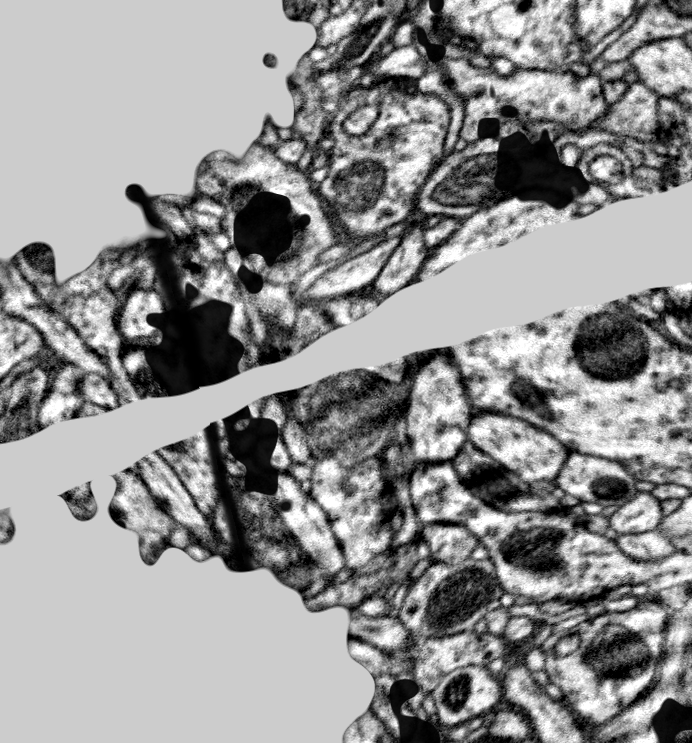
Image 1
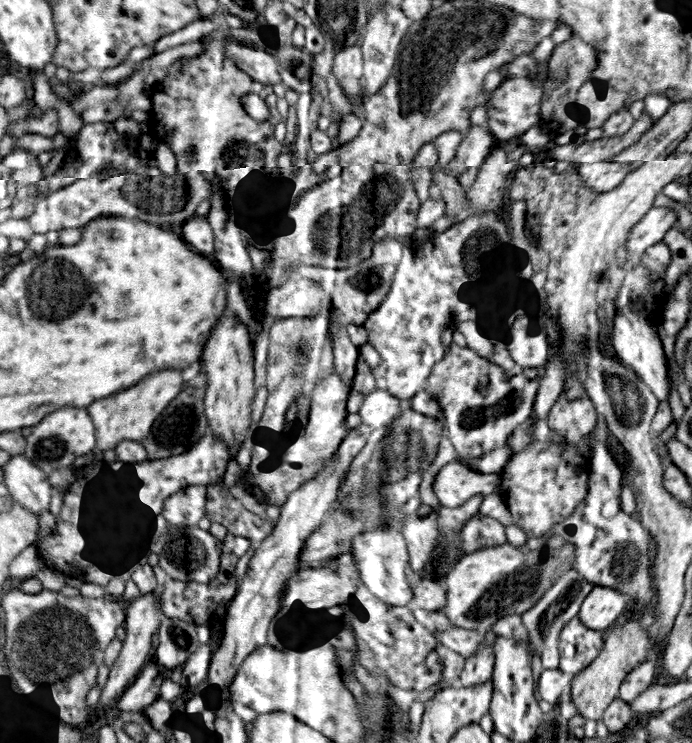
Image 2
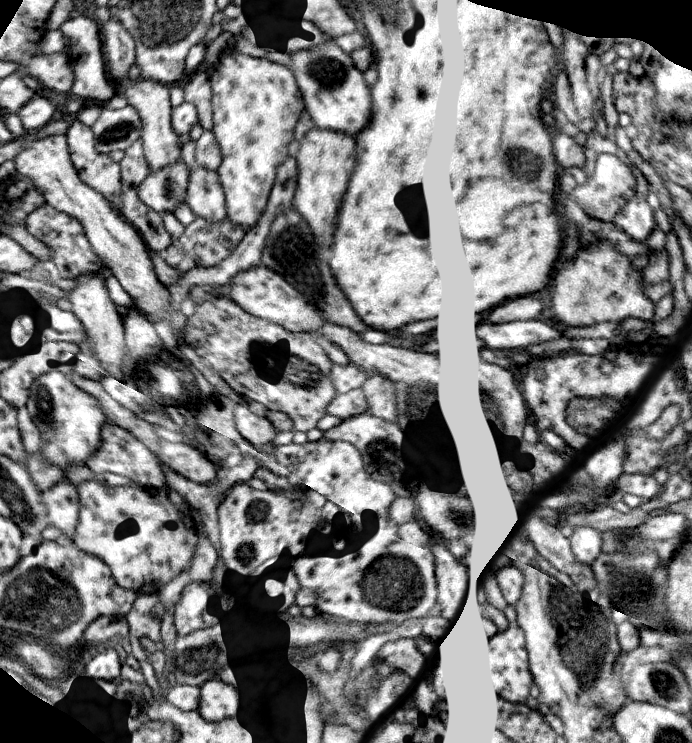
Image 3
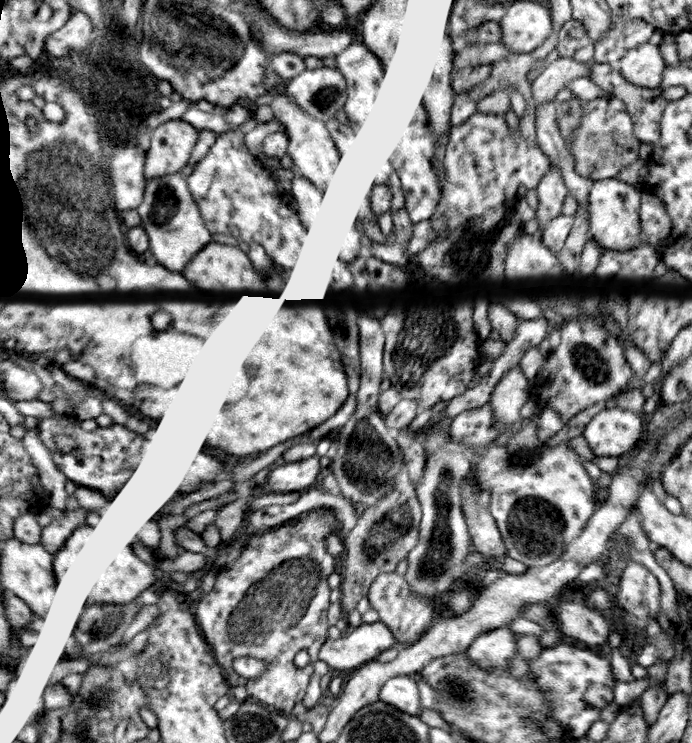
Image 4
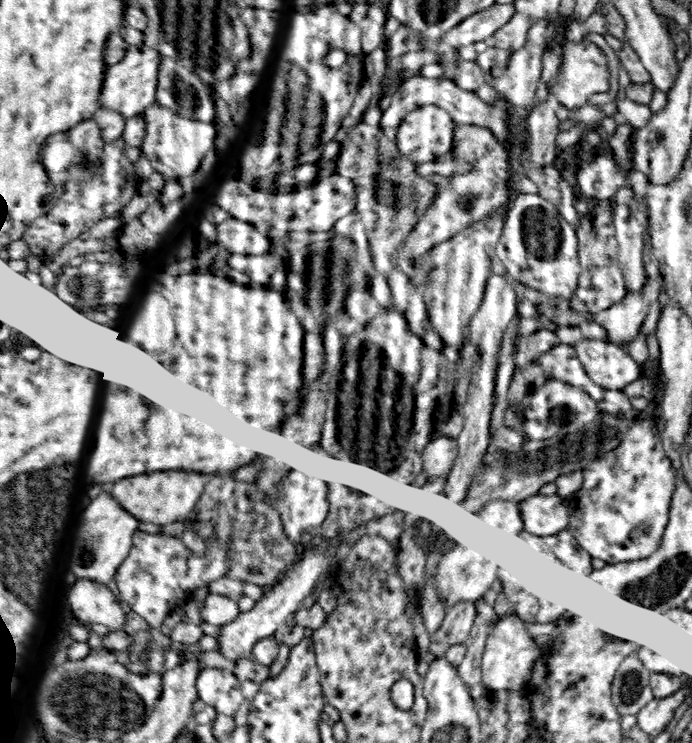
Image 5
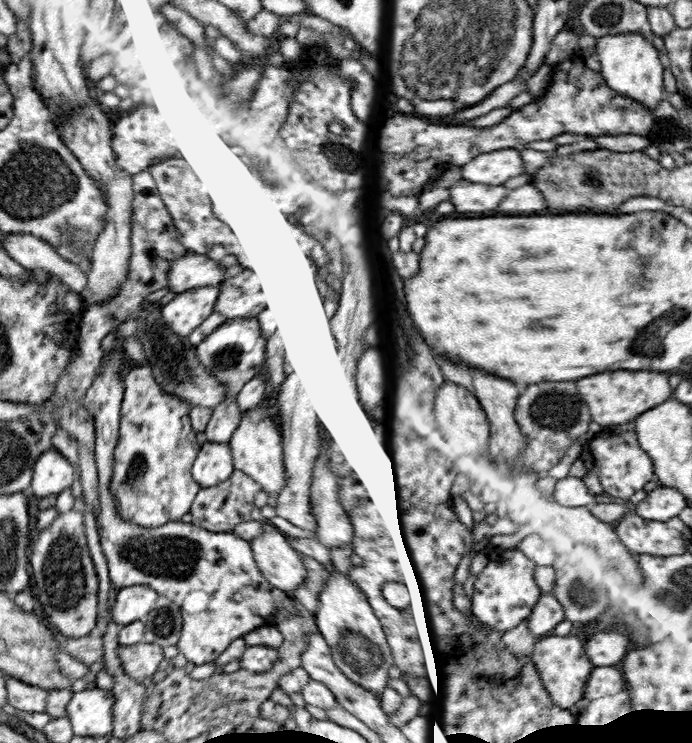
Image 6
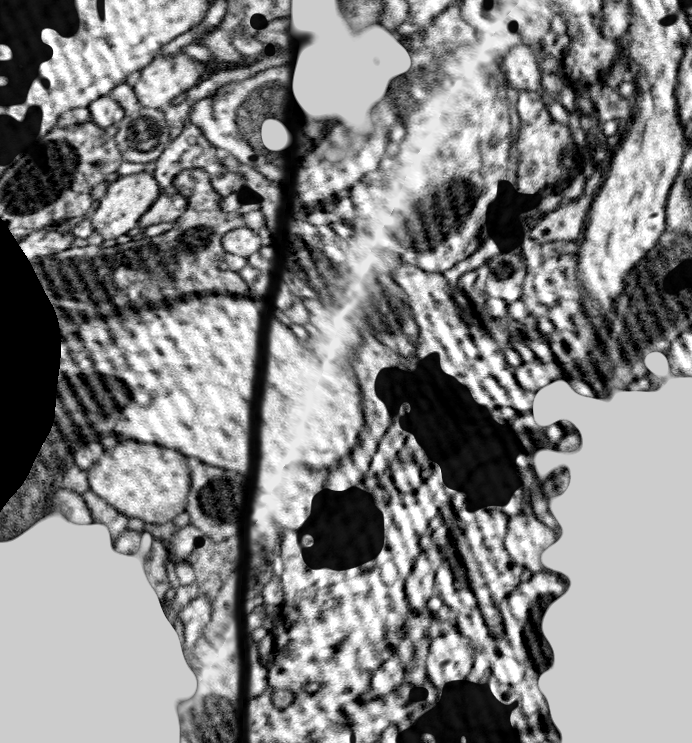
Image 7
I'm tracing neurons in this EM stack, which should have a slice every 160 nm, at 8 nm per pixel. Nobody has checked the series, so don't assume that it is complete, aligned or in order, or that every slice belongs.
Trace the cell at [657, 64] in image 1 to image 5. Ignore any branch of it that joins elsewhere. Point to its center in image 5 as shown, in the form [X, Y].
[130, 86]

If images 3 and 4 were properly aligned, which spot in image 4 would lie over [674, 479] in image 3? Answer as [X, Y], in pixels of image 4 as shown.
[286, 712]

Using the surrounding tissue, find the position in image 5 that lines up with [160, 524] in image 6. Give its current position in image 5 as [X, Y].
[626, 567]

